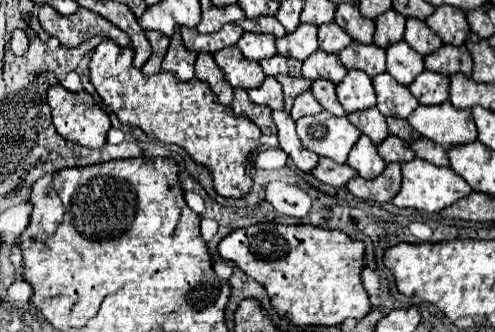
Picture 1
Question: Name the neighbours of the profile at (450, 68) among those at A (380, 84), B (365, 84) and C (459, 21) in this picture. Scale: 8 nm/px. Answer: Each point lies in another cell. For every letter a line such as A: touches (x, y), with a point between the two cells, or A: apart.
A: apart
B: apart
C: touches (454, 45)

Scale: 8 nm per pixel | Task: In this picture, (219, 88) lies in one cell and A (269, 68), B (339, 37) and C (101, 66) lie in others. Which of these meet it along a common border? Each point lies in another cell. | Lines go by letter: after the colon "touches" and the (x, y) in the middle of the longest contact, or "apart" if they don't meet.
A: apart
B: apart
C: touches (212, 91)

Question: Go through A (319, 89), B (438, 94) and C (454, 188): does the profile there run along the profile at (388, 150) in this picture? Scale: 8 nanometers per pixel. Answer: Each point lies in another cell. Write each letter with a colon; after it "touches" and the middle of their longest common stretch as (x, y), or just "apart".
A: apart
B: apart
C: touches (408, 161)

